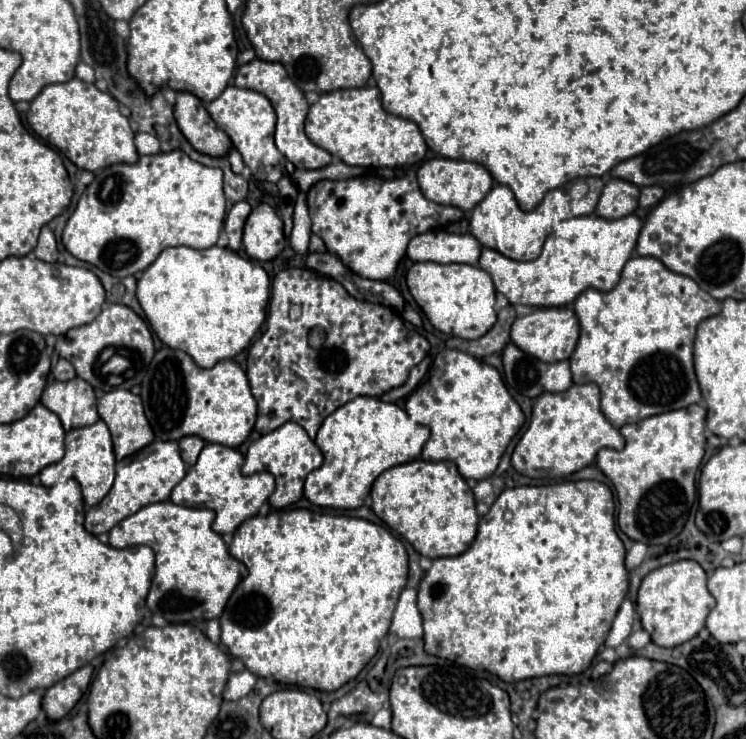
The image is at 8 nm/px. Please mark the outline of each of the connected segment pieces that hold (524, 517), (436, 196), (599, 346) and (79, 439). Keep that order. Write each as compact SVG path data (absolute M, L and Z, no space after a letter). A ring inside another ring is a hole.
M577 480L577 482L561 482L549 486L517 486L507 488L499 494L493 502L489 512L479 520L477 536L469 550L453 558L435 558L433 566L425 572L423 582L419 584L417 594L417 608L423 616L423 642L425 652L447 658L461 666L469 666L473 670L487 670L499 676L505 682L519 682L527 678L547 676L547 674L579 674L591 666L591 660L597 656L599 648L603 646L611 622L625 600L627 594L627 570L625 570L625 548L615 532L615 504L609 486L597 480Z
M449 158L425 160L417 170L417 180L419 180L419 186L425 194L425 198L429 198L431 202L437 202L437 204L457 206L463 212L477 206L485 198L485 194L493 188L493 178L485 166L481 166L477 162L449 160Z
M633 256L625 264L621 280L613 290L599 292L595 288L587 288L573 302L573 308L581 328L577 348L569 358L573 382L593 382L599 386L601 412L615 428L701 402L701 390L693 370L695 328L701 320L719 314L721 302L701 290L689 276L669 270L657 258Z
M103 420L95 422L93 426L85 428L75 428L65 434L65 456L63 460L47 466L41 470L41 484L43 486L53 486L57 478L73 478L81 484L83 490L83 500L87 506L95 506L105 498L105 494L111 490L113 480L115 480L116 458L113 451L113 442L109 428Z

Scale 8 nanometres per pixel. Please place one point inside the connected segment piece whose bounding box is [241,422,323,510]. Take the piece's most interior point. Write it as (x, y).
(288, 453)

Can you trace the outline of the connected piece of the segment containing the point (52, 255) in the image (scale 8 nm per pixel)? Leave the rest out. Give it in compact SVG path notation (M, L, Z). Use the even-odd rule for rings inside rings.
M43 226L41 236L39 236L39 244L33 252L43 262L57 262L57 242L55 242L53 232L47 226Z

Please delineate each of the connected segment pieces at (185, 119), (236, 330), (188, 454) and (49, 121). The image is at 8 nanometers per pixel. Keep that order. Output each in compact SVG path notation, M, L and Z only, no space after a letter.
M189 92L177 94L175 104L175 120L189 140L189 144L207 156L227 156L231 150L229 136L217 128L217 124L209 118L201 100Z
M177 246L165 248L141 274L137 298L147 322L165 346L185 350L197 366L209 368L250 346L267 316L269 276L265 280L261 266L227 248L193 250Z
M185 436L185 438L181 438L179 440L179 448L181 448L183 462L187 466L193 466L197 462L197 456L203 450L203 446L205 446L205 442L201 438L197 438L197 436Z
M79 78L45 86L31 102L27 122L45 142L63 152L81 170L95 172L119 162L133 164L139 158L133 144L133 130L129 120L119 112L117 100Z

